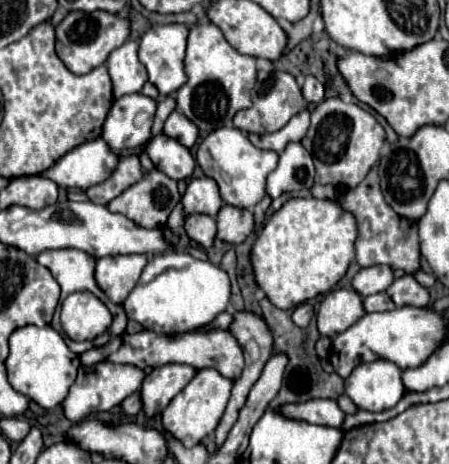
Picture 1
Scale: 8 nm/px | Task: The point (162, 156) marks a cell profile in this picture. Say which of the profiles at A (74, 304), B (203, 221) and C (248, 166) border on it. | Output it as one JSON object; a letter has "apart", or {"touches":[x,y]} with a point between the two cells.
{"A":"apart","B":"apart","C":{"touches":[195,160]}}

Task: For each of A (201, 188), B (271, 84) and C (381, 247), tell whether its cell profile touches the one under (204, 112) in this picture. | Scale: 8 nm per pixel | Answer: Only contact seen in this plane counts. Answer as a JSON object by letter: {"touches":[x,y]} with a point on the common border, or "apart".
{"A":"apart","B":{"touches":[250,99]},"C":"apart"}

